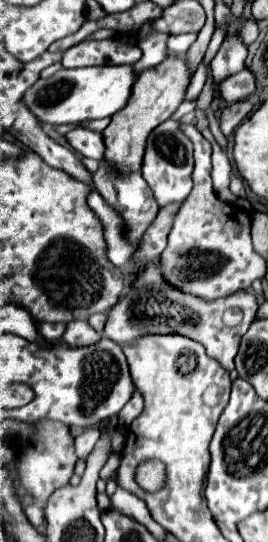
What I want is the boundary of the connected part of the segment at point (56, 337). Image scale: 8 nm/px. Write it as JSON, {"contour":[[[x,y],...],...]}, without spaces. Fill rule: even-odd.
{"contour":[[[38,323],[38,333],[46,341],[60,341],[64,329],[66,329],[66,325],[44,325],[44,323]]]}

